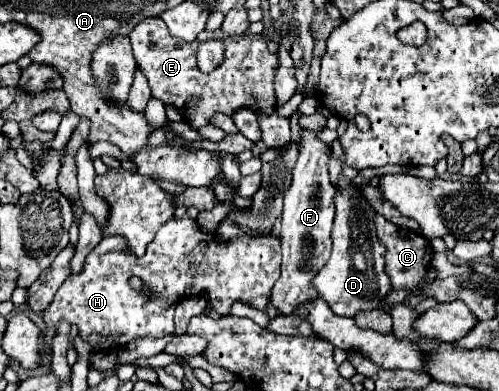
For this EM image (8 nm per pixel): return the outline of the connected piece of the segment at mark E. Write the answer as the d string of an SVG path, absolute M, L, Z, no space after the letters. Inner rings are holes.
M149 17L131 31L131 45L135 61L149 81L151 95L165 105L177 107L193 129L207 125L217 111L231 115L241 107L255 109L255 105L261 109L275 109L273 73L277 67L277 55L269 53L263 35L229 37L217 29L213 33L203 31L193 43L185 43L177 37L171 37L161 17ZM211 37L225 43L225 59L211 73L203 73L197 67L195 53L199 43Z

